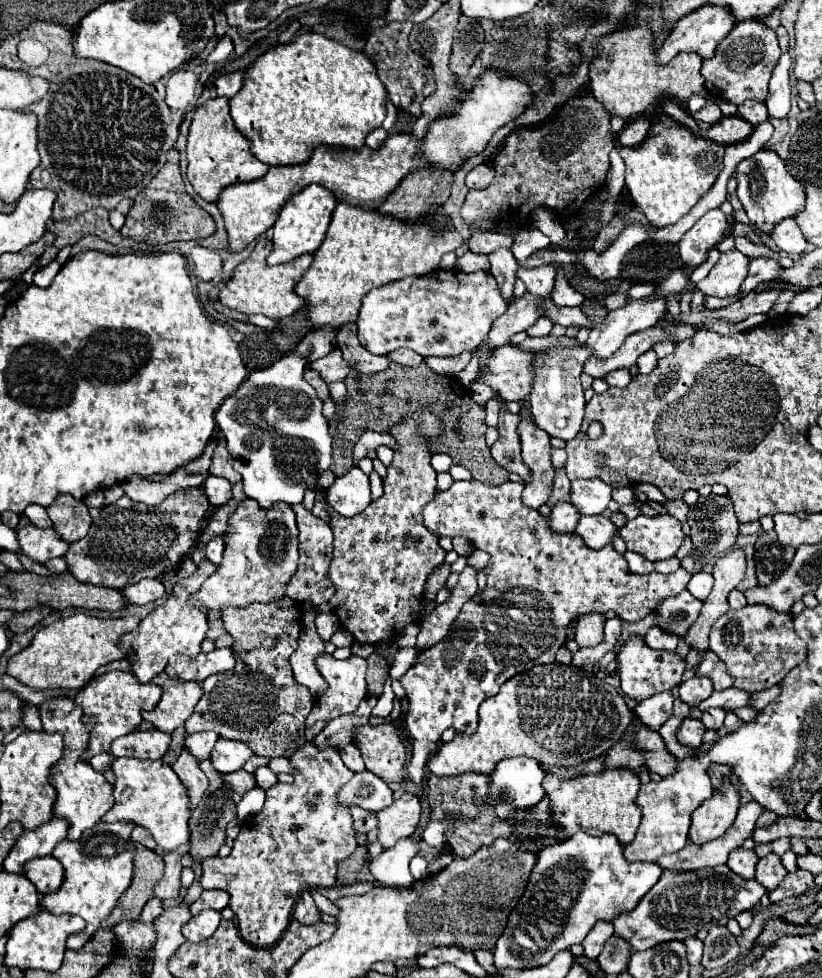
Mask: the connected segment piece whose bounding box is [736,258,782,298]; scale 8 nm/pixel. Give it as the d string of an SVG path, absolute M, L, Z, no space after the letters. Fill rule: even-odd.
M754 258L754 260L750 260L748 276L746 276L746 280L742 282L740 292L738 292L736 296L738 296L738 298L744 298L744 296L750 294L758 284L774 280L780 268L782 268L782 266L780 266L778 262L774 262L774 260L766 260L766 258Z

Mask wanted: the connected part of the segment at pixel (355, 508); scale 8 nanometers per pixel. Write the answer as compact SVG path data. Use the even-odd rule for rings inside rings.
M352 468L326 490L326 502L346 518L360 514L370 504L368 476L360 468Z

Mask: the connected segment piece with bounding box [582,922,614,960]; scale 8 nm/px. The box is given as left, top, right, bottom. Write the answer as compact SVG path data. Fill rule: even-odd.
M598 922L590 934L584 938L582 946L584 946L584 956L590 960L596 960L606 944L606 940L614 934L614 926L610 922Z

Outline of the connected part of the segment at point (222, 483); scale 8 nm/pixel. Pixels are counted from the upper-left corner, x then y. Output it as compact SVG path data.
M208 476L204 482L204 494L212 506L222 506L230 500L232 496L232 486L226 478L218 476Z

